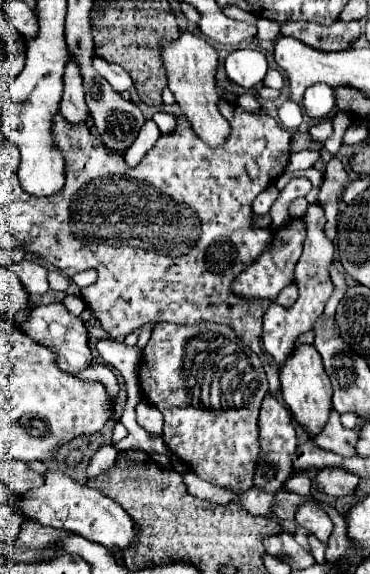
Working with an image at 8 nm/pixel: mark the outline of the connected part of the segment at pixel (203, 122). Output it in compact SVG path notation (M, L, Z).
M181 33L181 37L175 43L167 43L163 49L163 63L167 69L169 89L173 91L177 103L181 105L183 113L191 121L195 133L203 137L205 143L219 147L227 141L229 135L229 123L221 117L217 109L217 87L215 87L215 71L217 71L217 51L201 37L193 33Z

